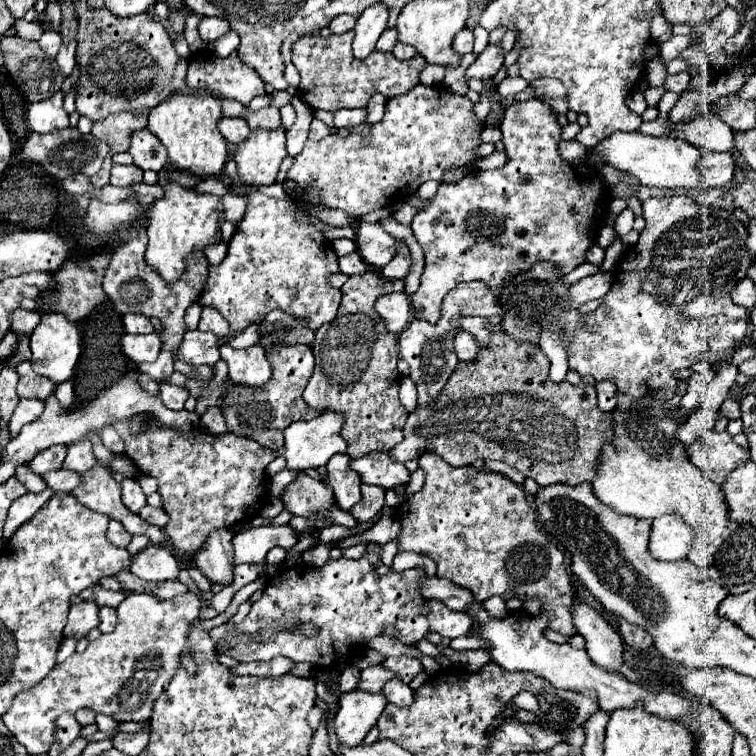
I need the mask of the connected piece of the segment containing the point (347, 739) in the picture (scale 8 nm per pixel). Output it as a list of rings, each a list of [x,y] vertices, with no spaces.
[[[351,691],[341,697],[339,711],[333,719],[333,731],[343,747],[357,747],[375,727],[387,701],[383,693]]]

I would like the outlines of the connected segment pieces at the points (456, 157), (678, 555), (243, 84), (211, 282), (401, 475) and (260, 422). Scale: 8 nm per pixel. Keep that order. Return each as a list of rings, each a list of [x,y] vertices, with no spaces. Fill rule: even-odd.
[[[417,85],[405,95],[387,99],[385,117],[375,127],[371,127],[369,135],[329,135],[323,141],[307,141],[303,151],[295,157],[295,165],[291,167],[287,179],[293,179],[303,189],[319,189],[323,205],[327,205],[329,209],[341,209],[355,219],[375,209],[383,209],[393,203],[405,201],[411,193],[419,189],[419,185],[423,185],[429,179],[443,183],[443,175],[449,169],[469,169],[469,165],[479,159],[477,149],[483,143],[481,131],[483,123],[479,123],[477,115],[473,113],[473,103],[467,97],[457,95],[447,87]]]
[[[665,513],[653,521],[649,549],[651,555],[659,561],[677,561],[685,559],[693,547],[695,531],[677,515]]]
[[[205,49],[205,51],[199,51],[195,53],[191,59],[189,59],[189,71],[187,71],[187,87],[191,89],[211,89],[211,91],[217,91],[221,93],[221,97],[225,99],[235,99],[239,101],[241,105],[249,105],[253,97],[257,95],[265,95],[265,83],[261,81],[261,77],[257,75],[257,71],[249,65],[245,65],[237,51],[233,51],[229,57],[217,57],[215,51],[211,49]]]
[[[251,191],[247,199],[247,215],[241,223],[237,223],[237,231],[229,243],[227,257],[219,265],[209,265],[209,277],[203,293],[199,295],[199,305],[217,309],[229,321],[231,333],[235,335],[243,333],[249,325],[263,321],[263,317],[273,309],[283,309],[285,313],[303,319],[313,331],[317,331],[325,323],[331,323],[341,303],[341,291],[329,285],[327,275],[337,273],[339,257],[335,255],[333,245],[323,237],[323,233],[311,225],[315,213],[311,209],[303,209],[297,201],[273,199],[259,191]]]
[[[367,453],[367,457],[351,461],[351,469],[355,469],[363,477],[363,483],[379,485],[379,487],[385,487],[385,489],[395,489],[399,485],[407,487],[409,481],[411,481],[411,473],[407,471],[407,467],[403,463],[397,463],[395,459],[391,459],[387,453]]]
[[[273,345],[265,351],[271,365],[271,379],[261,387],[231,385],[223,393],[221,411],[231,433],[253,439],[261,447],[279,451],[283,447],[283,429],[301,419],[317,417],[317,411],[303,401],[303,389],[313,373],[313,353],[309,345]]]

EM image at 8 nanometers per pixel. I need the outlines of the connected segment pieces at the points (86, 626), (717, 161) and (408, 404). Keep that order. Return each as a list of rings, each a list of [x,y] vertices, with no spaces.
[[[81,601],[71,607],[63,635],[83,639],[97,625],[99,625],[99,605],[95,601]]]
[[[705,151],[699,159],[699,175],[701,185],[705,189],[709,187],[721,187],[727,181],[731,181],[735,171],[735,157],[731,153],[719,153],[719,151]]]
[[[405,377],[403,379],[403,383],[401,383],[401,389],[399,389],[399,399],[401,399],[401,405],[405,407],[405,411],[407,411],[407,415],[415,409],[415,405],[417,405],[417,393],[415,393],[415,383],[409,379],[409,377]]]

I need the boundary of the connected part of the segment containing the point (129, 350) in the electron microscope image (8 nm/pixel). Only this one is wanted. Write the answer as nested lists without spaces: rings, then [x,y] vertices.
[[[151,333],[151,335],[125,335],[123,337],[123,351],[125,355],[139,363],[145,361],[155,361],[161,349],[161,339],[159,333]]]

